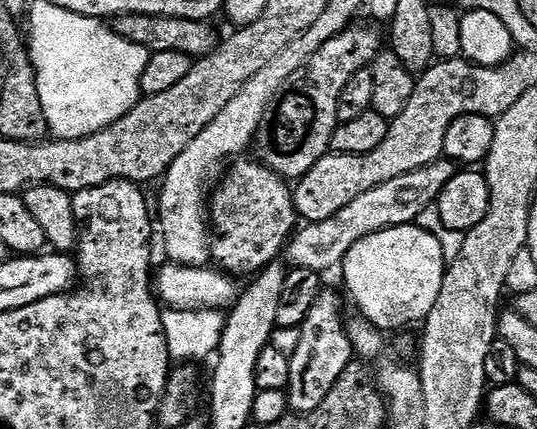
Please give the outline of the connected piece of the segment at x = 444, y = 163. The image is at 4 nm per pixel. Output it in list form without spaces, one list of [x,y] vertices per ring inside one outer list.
[[[439,159],[431,165],[420,167],[418,171],[408,171],[408,175],[400,175],[400,179],[388,179],[388,183],[380,183],[380,187],[372,191],[364,191],[364,195],[352,199],[348,207],[336,211],[332,219],[303,224],[291,236],[284,250],[285,260],[291,266],[316,271],[319,275],[325,274],[325,269],[337,270],[348,251],[352,251],[352,247],[356,247],[360,239],[392,227],[415,224],[419,220],[417,217],[429,205],[431,208],[437,202],[440,191],[444,191],[444,183],[448,183],[455,172],[455,162]]]

